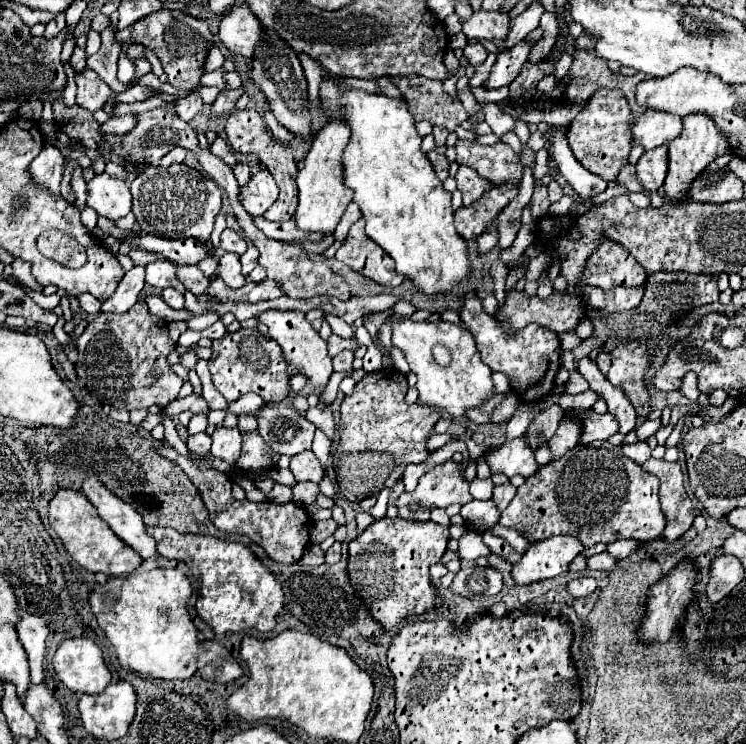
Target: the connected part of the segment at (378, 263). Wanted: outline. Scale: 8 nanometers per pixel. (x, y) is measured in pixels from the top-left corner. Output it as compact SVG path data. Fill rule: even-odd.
M363 218L351 226L347 240L337 250L335 258L341 260L343 264L347 264L349 268L353 268L355 272L359 272L383 286L399 286L405 280L405 276L395 272L393 260L385 254L385 250L381 250L365 234Z

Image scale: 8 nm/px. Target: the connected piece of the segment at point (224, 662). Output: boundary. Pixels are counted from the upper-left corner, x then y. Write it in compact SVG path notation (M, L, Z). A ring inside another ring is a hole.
M155 568L149 572L133 572L125 578L109 578L107 584L99 586L91 592L91 610L97 618L99 628L107 634L109 642L117 652L117 660L123 670L135 672L143 678L165 678L165 680L187 680L198 672L204 680L217 684L234 681L243 675L243 671L231 654L213 640L199 641L187 604L193 594L191 580L177 568Z

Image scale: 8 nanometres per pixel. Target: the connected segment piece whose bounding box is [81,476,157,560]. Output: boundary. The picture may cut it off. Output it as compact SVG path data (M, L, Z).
M97 476L85 478L81 492L97 508L99 516L113 528L113 532L131 548L135 548L143 560L149 560L157 554L155 542L147 534L141 514L133 506L117 498L113 492L109 492Z

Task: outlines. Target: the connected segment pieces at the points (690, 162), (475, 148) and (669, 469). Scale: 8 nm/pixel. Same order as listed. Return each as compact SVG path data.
M693 114L689 118L683 118L683 132L679 138L669 142L669 172L663 184L665 196L669 202L683 202L687 198L691 182L721 154L729 152L729 142L721 138L721 132L717 132L717 126L713 126L711 118L705 118L705 114Z
M457 140L455 152L457 164L477 170L483 178L487 178L495 186L521 182L523 164L519 156L511 150L511 146L503 142L483 146L475 140Z
M649 458L643 464L643 470L657 476L661 482L661 506L667 516L667 528L663 532L663 538L667 542L675 542L681 538L693 524L695 516L701 512L695 508L691 498L687 498L687 492L683 488L683 474L677 462L665 462L665 460L655 460Z

